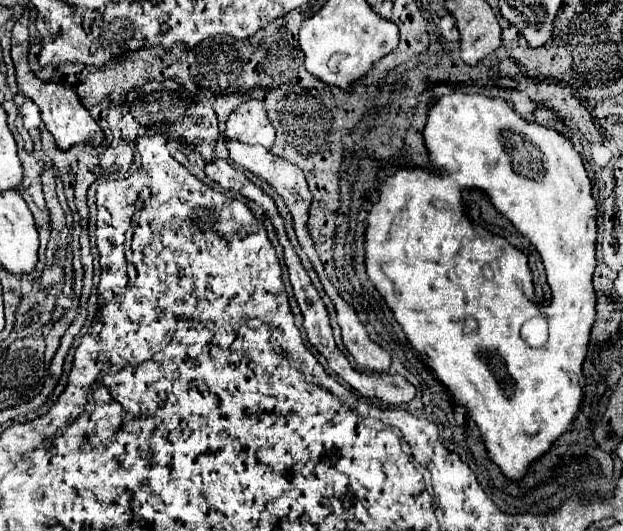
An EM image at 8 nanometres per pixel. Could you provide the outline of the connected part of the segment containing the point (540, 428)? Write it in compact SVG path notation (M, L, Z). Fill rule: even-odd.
M462 91L442 95L430 107L424 145L436 173L406 167L409 169L398 169L380 185L380 201L372 205L366 219L366 269L370 281L386 299L412 347L428 357L426 361L438 381L452 391L454 399L472 415L488 457L500 467L504 477L520 481L528 467L570 427L580 409L582 389L586 385L582 363L588 353L590 329L596 319L592 273L596 267L598 211L592 197L592 183L582 165L582 157L568 137L556 129L526 123L504 99ZM452 187L460 192L464 189L486 191L492 205L530 239L546 267L552 295L548 306L541 308L534 301L528 259L506 239L476 227L476 253L471 253L475 250L467 242L473 235L473 224L468 216L456 212L462 204L457 201L457 196L455 199L455 194L451 196L450 192L447 196ZM468 313L478 317L478 331L464 335L462 327Z

